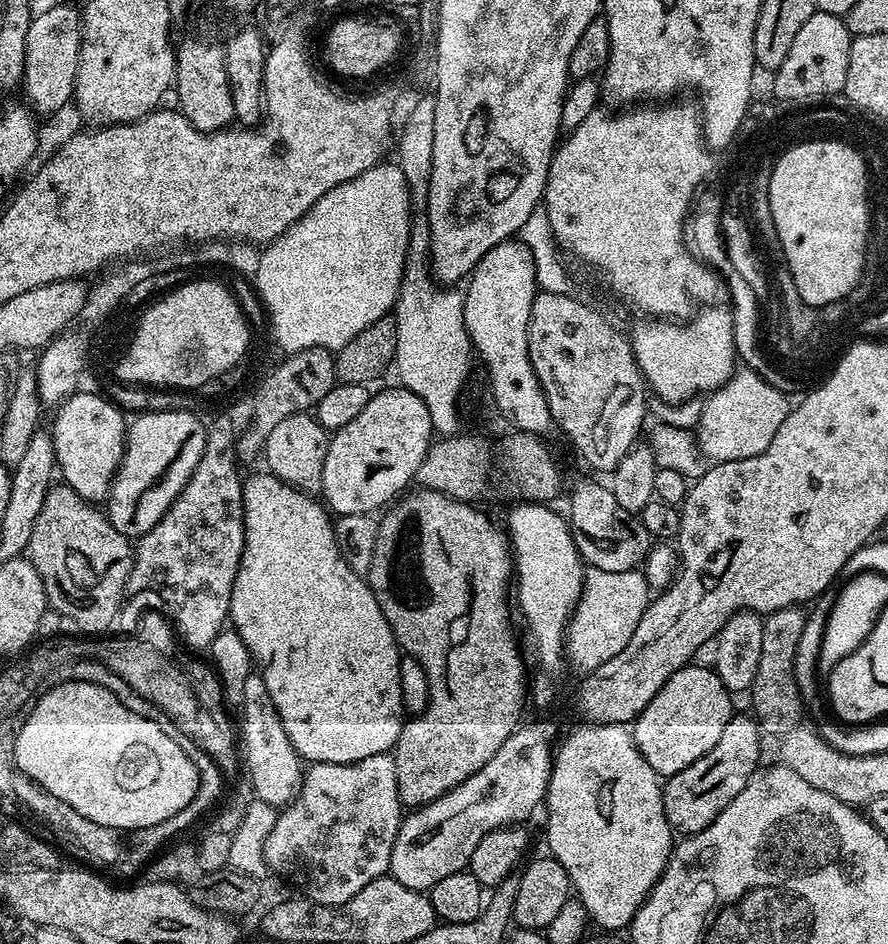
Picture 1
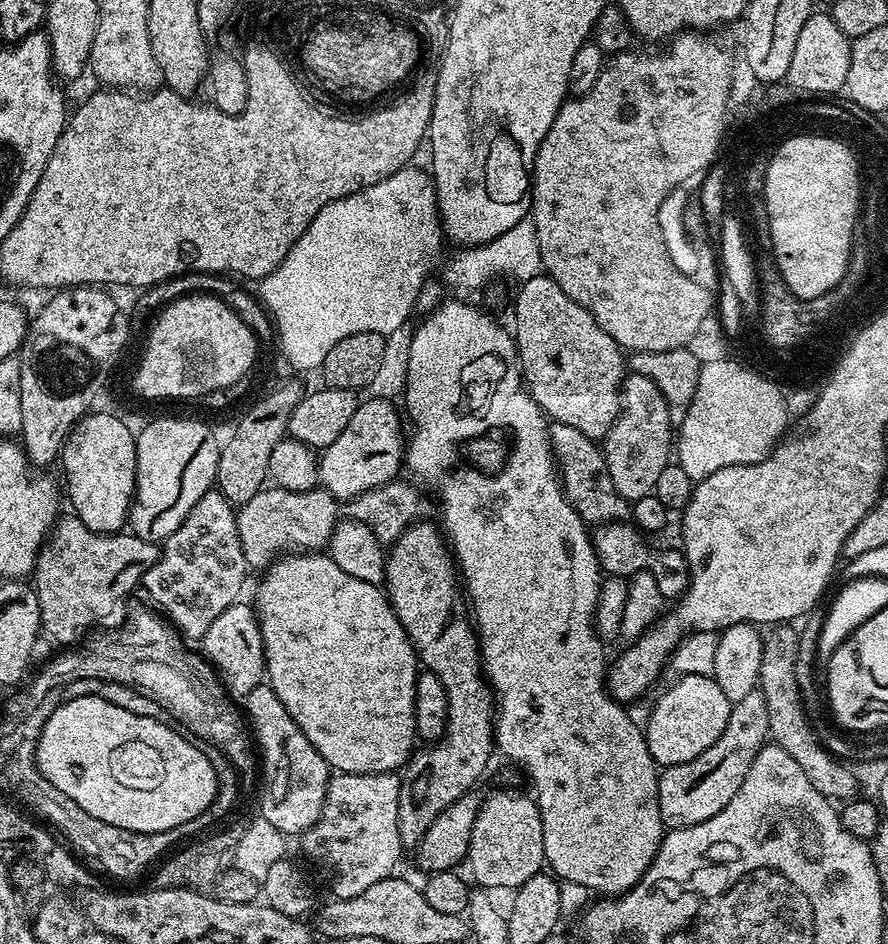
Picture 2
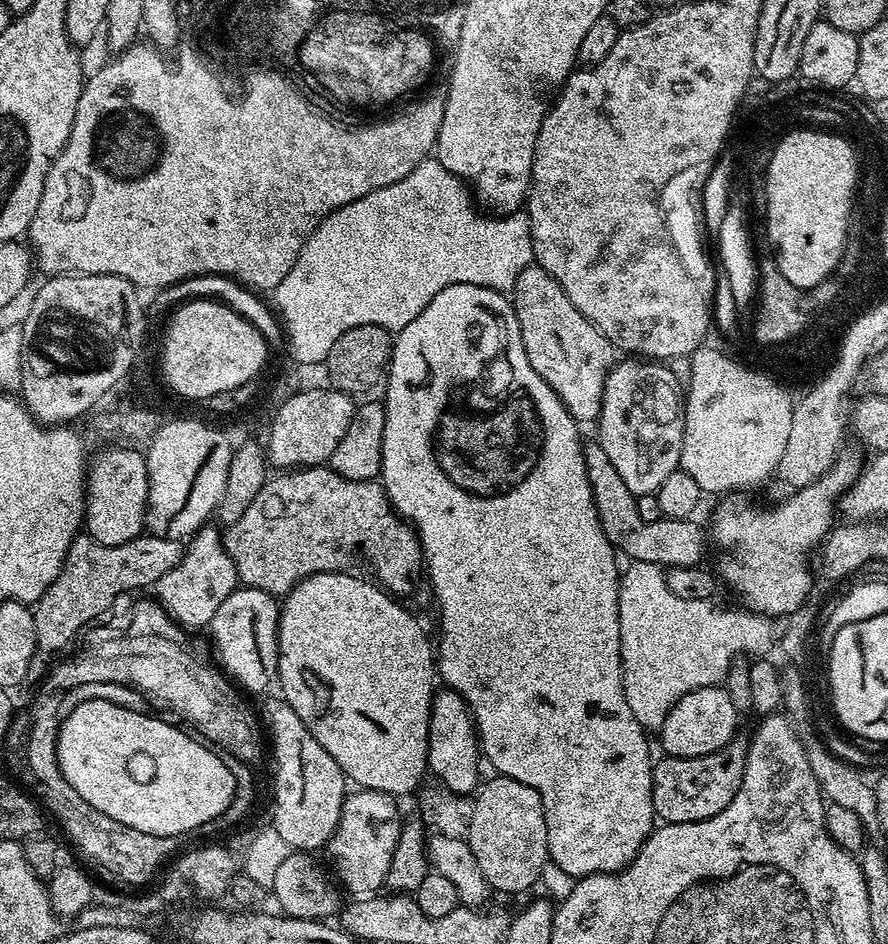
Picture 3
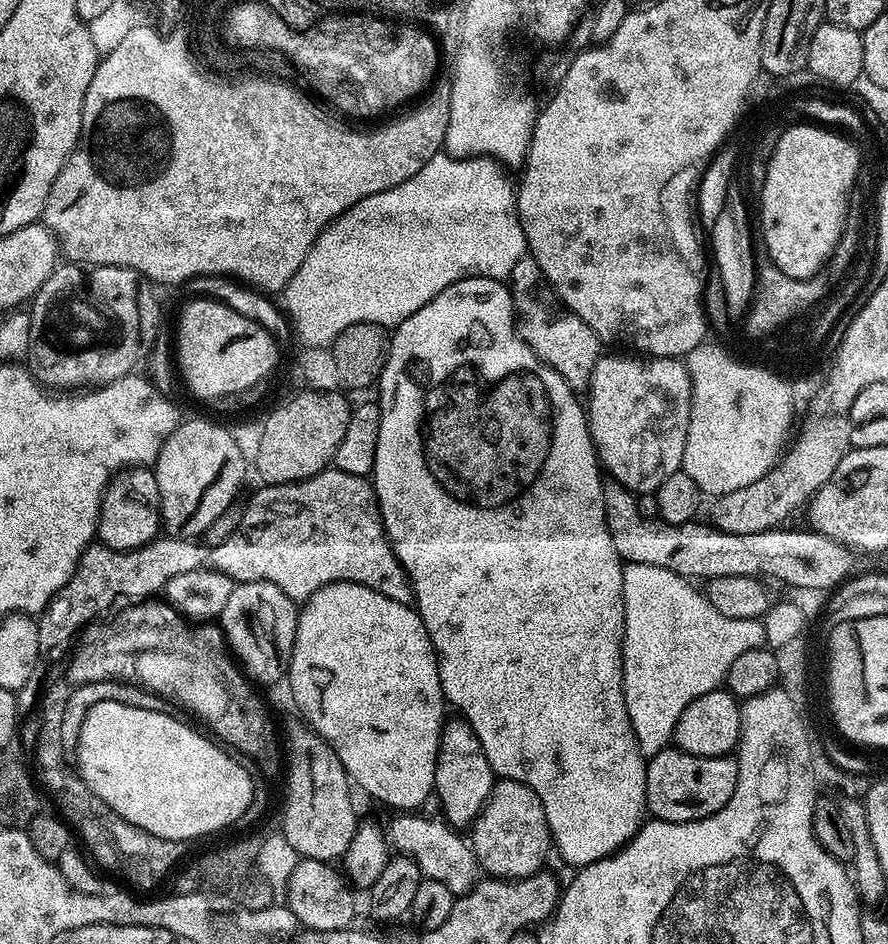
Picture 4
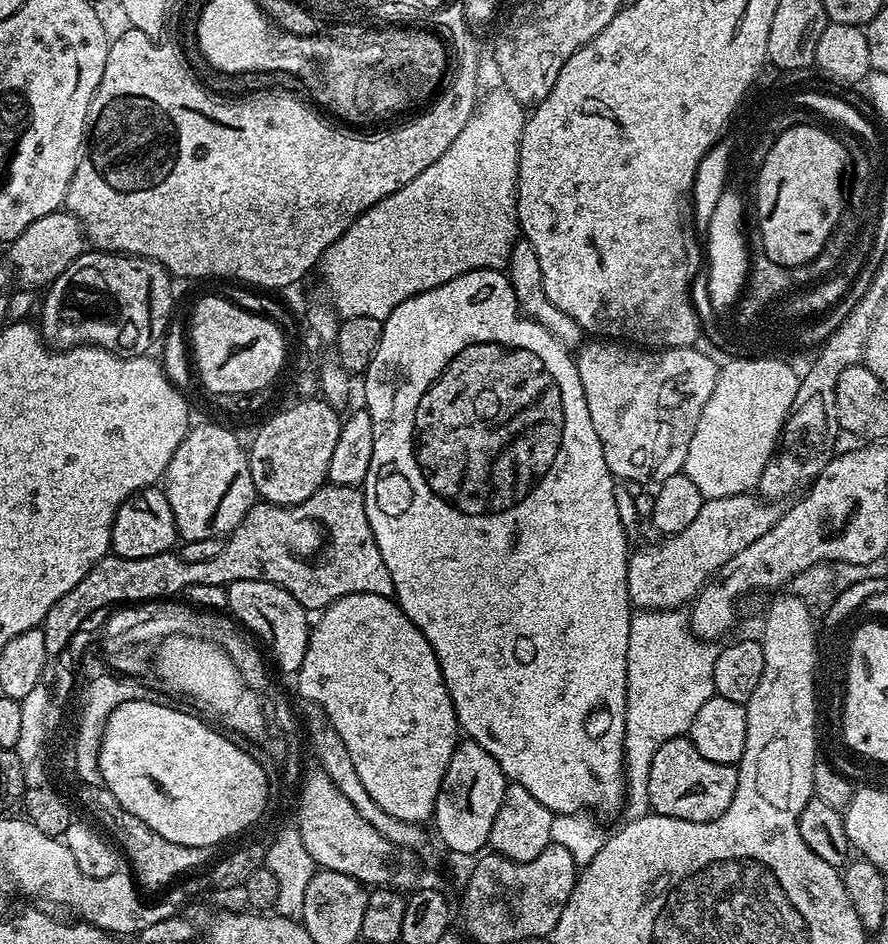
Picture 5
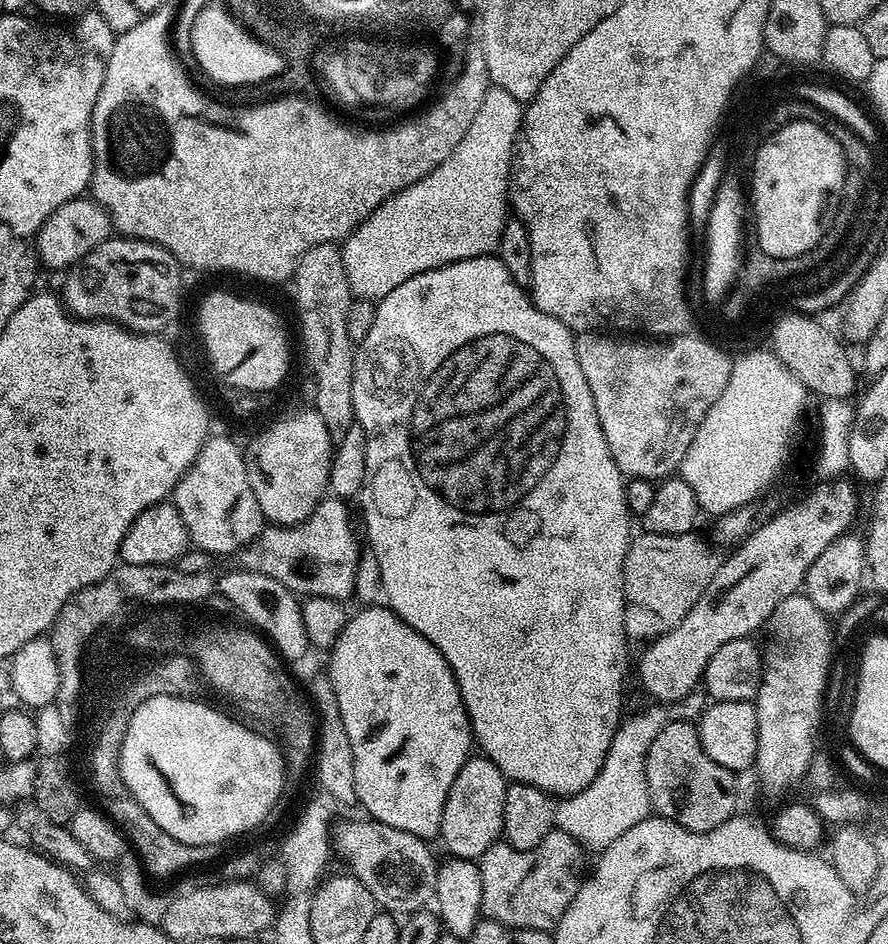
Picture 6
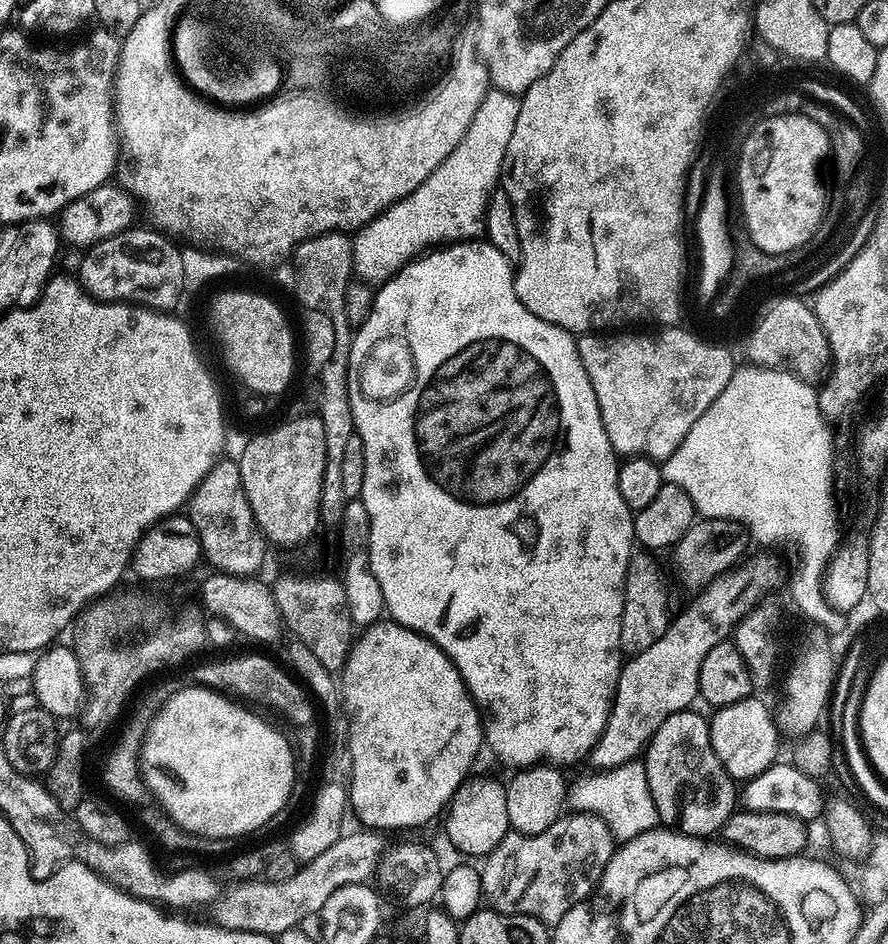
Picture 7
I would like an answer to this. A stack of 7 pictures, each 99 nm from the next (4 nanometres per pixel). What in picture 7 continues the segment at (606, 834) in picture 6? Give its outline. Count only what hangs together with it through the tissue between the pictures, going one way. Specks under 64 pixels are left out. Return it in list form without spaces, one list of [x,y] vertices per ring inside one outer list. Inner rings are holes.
[[[637,758],[622,766],[601,769],[571,781],[568,787],[567,807],[571,811],[598,816],[607,823],[613,839],[623,842],[632,840],[640,833],[646,833],[659,825],[657,807],[650,794],[649,782],[643,759]]]

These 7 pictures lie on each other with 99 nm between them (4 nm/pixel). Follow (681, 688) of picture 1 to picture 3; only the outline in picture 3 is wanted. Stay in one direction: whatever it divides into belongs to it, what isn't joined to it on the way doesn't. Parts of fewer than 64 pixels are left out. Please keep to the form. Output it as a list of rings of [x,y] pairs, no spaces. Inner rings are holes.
[[[724,686],[699,688],[682,697],[666,714],[666,722],[658,730],[660,744],[667,755],[679,756],[681,760],[714,754],[737,735],[736,719],[737,710]]]

